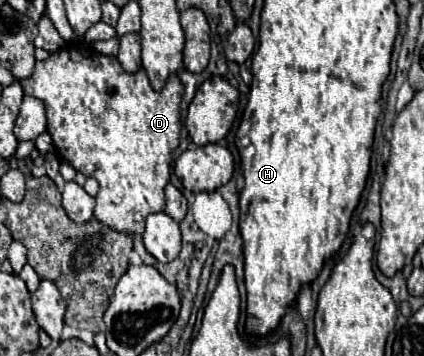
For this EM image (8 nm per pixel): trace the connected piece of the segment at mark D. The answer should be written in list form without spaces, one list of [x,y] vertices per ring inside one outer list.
[[[75,46],[53,52],[45,62],[37,62],[31,78],[21,80],[25,96],[39,98],[47,110],[47,130],[53,138],[55,152],[61,160],[67,160],[77,172],[93,176],[99,182],[95,196],[95,218],[109,228],[125,234],[143,234],[145,218],[165,208],[165,186],[171,174],[171,154],[179,146],[181,132],[180,102],[183,86],[179,78],[169,76],[165,88],[155,92],[141,68],[135,74],[127,74],[115,56],[95,52],[91,46]]]

